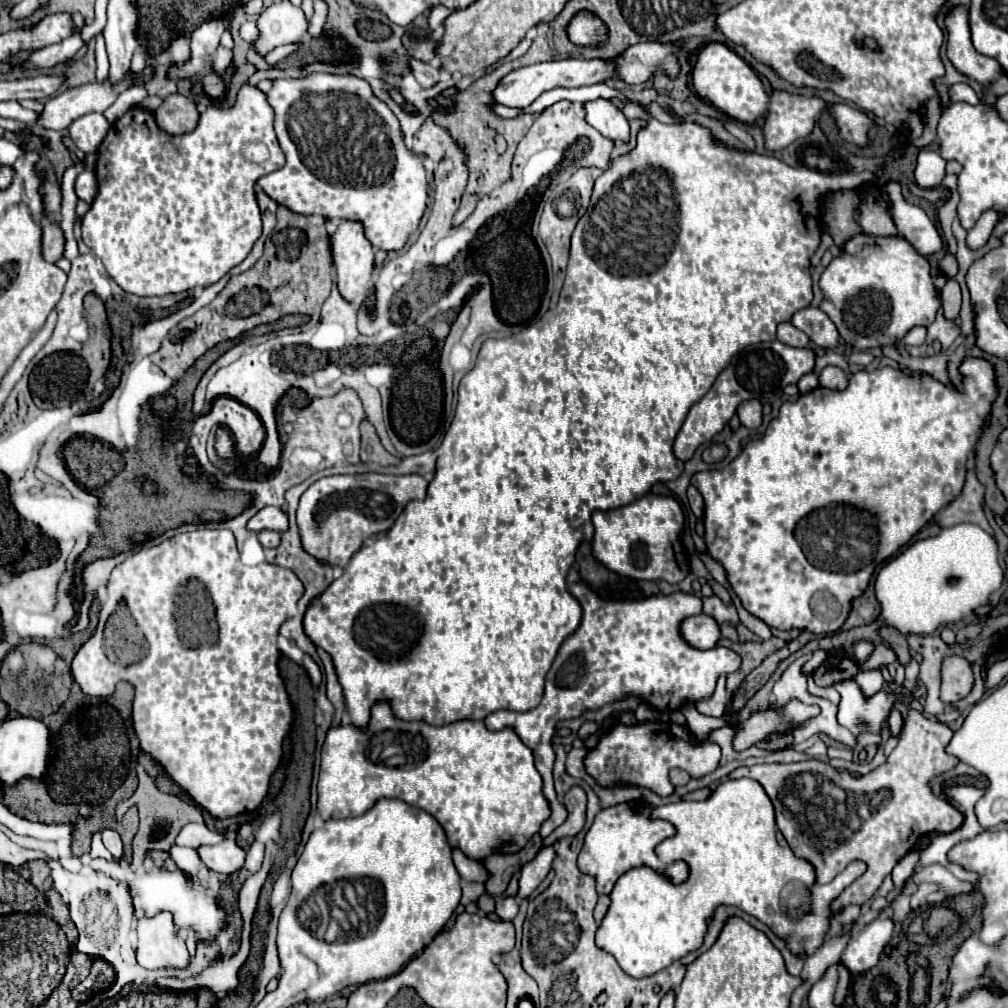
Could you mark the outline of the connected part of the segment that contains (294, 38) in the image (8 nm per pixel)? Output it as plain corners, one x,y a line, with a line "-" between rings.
279,1
263,9
257,19
259,37
253,47
259,55
267,55
279,45
303,45
307,35
307,17
301,7
295,7
291,1

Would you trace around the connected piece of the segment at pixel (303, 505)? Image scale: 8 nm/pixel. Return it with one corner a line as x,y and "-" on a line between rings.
335,475
315,481
301,497
297,509
297,525
305,551
325,559
325,563
345,565
367,537
391,529
399,513
409,501
425,499
429,481
421,475

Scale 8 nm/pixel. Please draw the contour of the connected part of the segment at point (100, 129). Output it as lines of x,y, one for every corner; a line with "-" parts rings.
89,113
85,117
75,119
69,125
71,139
83,153
95,153
101,139
105,137
105,131
109,131
111,123
105,119
103,113

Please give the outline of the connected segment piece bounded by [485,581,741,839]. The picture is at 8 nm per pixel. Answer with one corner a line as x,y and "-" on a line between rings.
583,581
573,583
569,591
579,599
583,619
577,631
571,633
559,647
545,681
541,705
525,713
501,709
485,717
485,725
491,731
515,727
521,741
533,749
535,767
545,779
545,795
551,803
551,817
539,831
541,839
557,829
567,817
567,811
557,801
551,777
555,761
551,737
559,721
581,717
583,711
597,711
603,705
625,697
641,697
641,701
659,711
669,705
671,711
681,709
685,703
695,705
713,695
721,675
729,675
741,665
741,657
733,649
715,647
701,651
681,637
681,623
703,611
703,601
693,593
673,591
669,595
651,595
633,601
607,601
591,591
591,587

